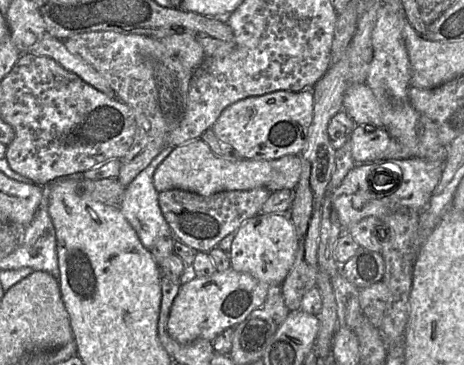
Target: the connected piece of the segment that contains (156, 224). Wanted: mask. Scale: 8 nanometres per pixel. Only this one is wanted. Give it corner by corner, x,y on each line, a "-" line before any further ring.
167,146
126,187
119,209
148,250
158,237
173,236
158,203
153,175
176,146

